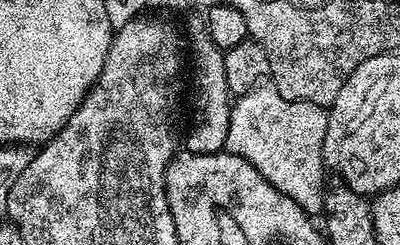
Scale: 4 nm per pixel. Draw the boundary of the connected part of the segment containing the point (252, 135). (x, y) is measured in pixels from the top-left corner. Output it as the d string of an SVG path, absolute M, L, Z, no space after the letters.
M260 83L233 103L224 149L249 160L279 194L289 196L307 214L320 215L326 189L323 162L327 110L308 101L289 101L277 92L272 83Z

